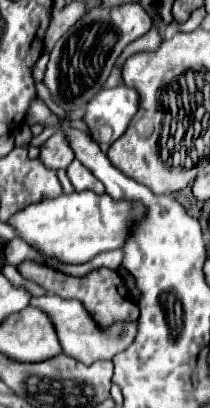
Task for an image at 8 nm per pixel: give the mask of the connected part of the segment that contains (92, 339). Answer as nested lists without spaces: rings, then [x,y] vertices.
[[[55,294],[31,298],[29,306],[41,308],[49,316],[49,320],[53,320],[53,328],[57,328],[57,338],[61,340],[63,352],[83,364],[93,364],[97,360],[111,360],[117,352],[125,350],[137,334],[137,322],[119,322],[103,332],[77,300],[63,300]]]

